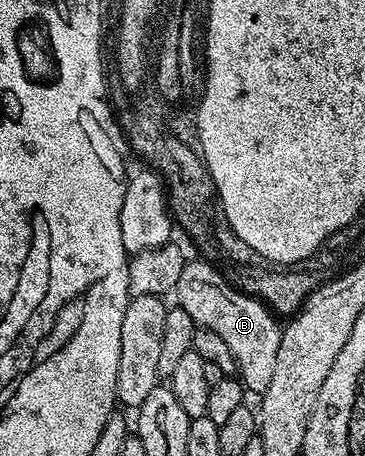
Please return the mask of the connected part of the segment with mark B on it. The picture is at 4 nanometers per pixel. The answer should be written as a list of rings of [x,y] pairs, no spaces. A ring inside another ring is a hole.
[[[207,260],[185,261],[182,268],[182,276],[178,276],[178,284],[174,291],[175,301],[189,314],[190,320],[196,322],[201,330],[218,332],[222,336],[223,342],[230,347],[230,352],[234,352],[236,369],[239,377],[246,383],[247,389],[256,393],[256,396],[263,396],[266,388],[270,388],[270,380],[274,377],[274,363],[278,361],[278,344],[280,343],[281,323],[277,315],[260,301],[257,297],[244,294],[236,289],[220,275],[220,272]]]

